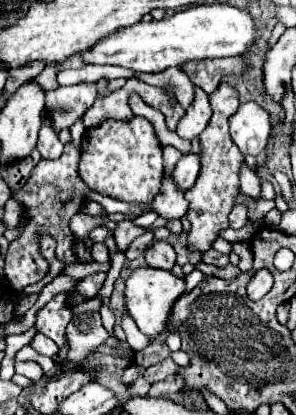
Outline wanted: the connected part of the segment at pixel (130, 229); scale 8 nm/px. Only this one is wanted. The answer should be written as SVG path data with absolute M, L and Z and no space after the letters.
M120 221L114 229L114 241L116 241L116 247L118 251L126 251L126 245L130 245L136 237L140 237L144 233L142 227L136 227L132 221Z

